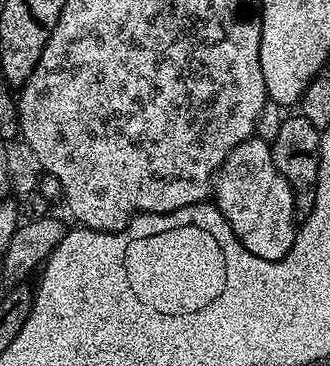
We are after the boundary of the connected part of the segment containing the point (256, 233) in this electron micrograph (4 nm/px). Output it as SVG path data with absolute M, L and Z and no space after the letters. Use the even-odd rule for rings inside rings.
M260 137L243 141L230 153L213 180L212 202L231 225L235 237L255 257L279 261L291 249L297 236L298 220L293 213L291 185L275 169L271 146Z

